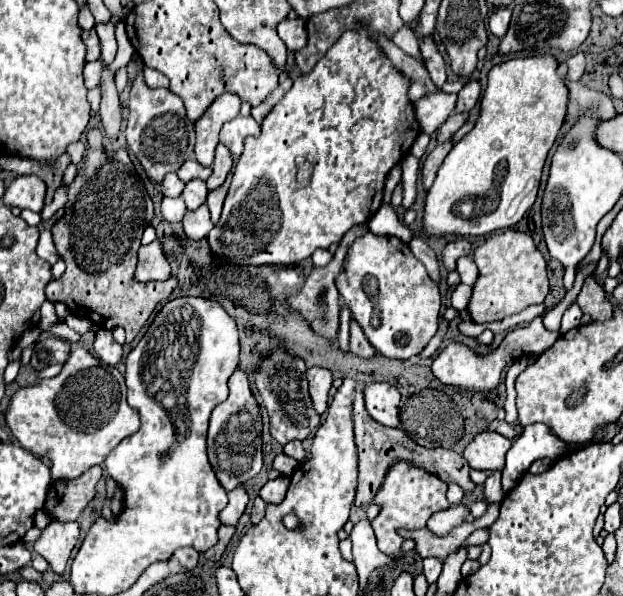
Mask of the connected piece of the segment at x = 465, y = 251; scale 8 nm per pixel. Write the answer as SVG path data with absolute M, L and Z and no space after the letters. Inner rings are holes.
M464 238L454 240L454 242L450 242L450 244L444 248L444 252L442 252L442 264L444 264L448 270L454 270L454 268L456 268L456 260L458 260L460 256L470 256L470 254L472 254L472 244L470 244L468 240L464 240Z

